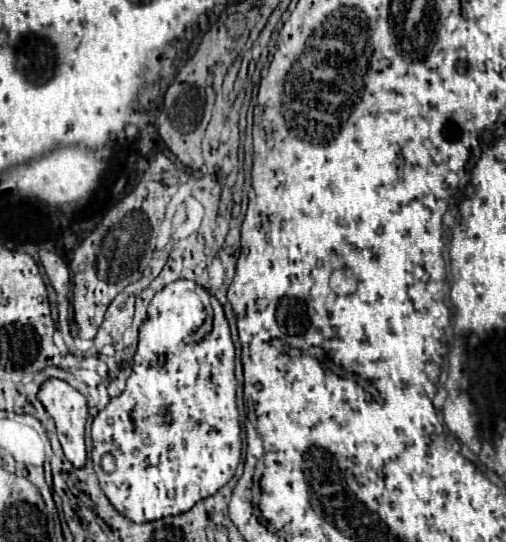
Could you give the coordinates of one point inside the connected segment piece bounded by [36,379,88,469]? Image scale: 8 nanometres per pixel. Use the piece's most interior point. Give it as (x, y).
(67, 406)

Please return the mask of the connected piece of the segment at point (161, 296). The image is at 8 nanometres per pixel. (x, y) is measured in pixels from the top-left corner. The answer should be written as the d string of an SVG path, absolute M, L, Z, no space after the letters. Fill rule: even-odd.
M178 279L166 285L150 301L148 321L144 321L140 327L140 343L134 359L136 363L126 383L126 389L132 395L128 395L128 391L124 389L124 393L120 397L114 397L92 423L92 461L100 487L114 509L134 523L144 523L168 515L180 515L200 499L214 495L232 479L240 463L242 443L236 407L234 343L230 339L230 327L222 305L214 295L210 305L208 291L200 291L194 281ZM162 409L166 409L168 413L166 419L158 413ZM104 453L114 455L116 459L116 469L112 473L104 473L104 469L100 467Z

